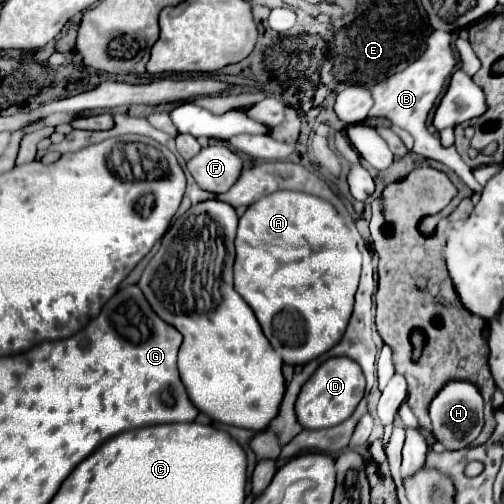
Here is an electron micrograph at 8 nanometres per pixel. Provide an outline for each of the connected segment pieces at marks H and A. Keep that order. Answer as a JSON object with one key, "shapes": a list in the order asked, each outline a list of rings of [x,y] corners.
{"shapes":[[[[467,380],[447,382],[429,404],[429,418],[433,426],[433,438],[437,444],[443,444],[445,450],[467,448],[483,428],[483,398],[479,388]]],[[[291,190],[263,196],[263,200],[251,204],[239,218],[235,248],[235,290],[251,306],[263,334],[285,364],[307,364],[341,340],[353,312],[353,296],[361,274],[361,252],[343,218],[327,200]]]]}

